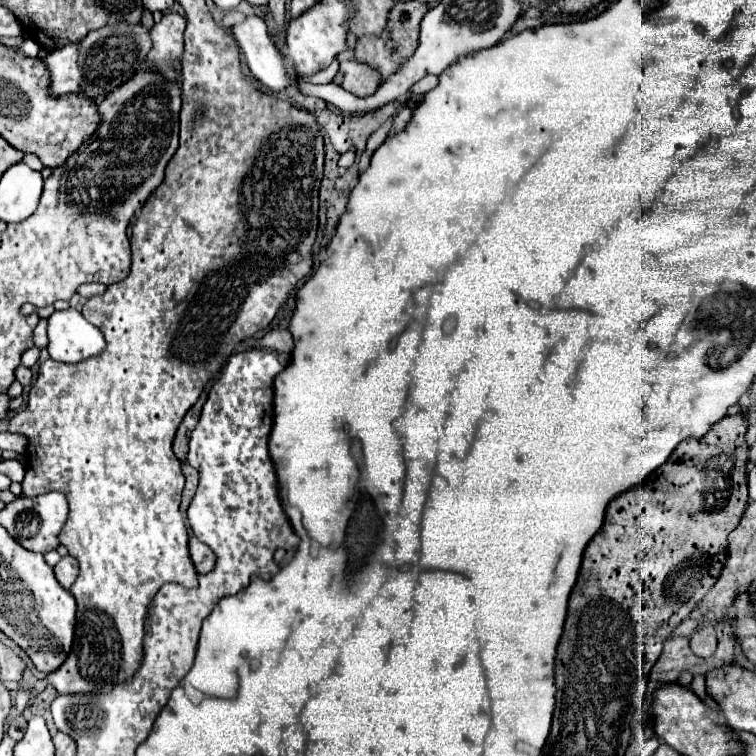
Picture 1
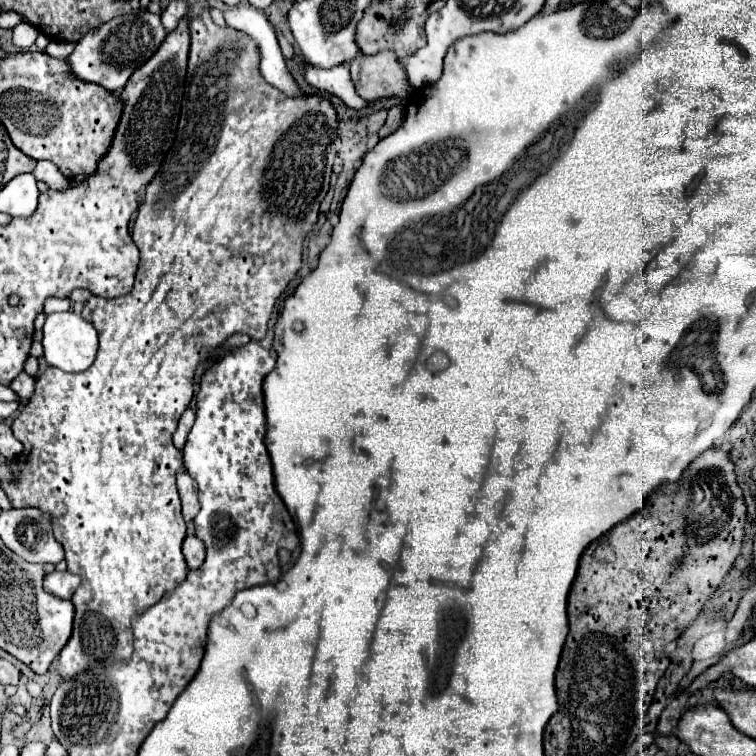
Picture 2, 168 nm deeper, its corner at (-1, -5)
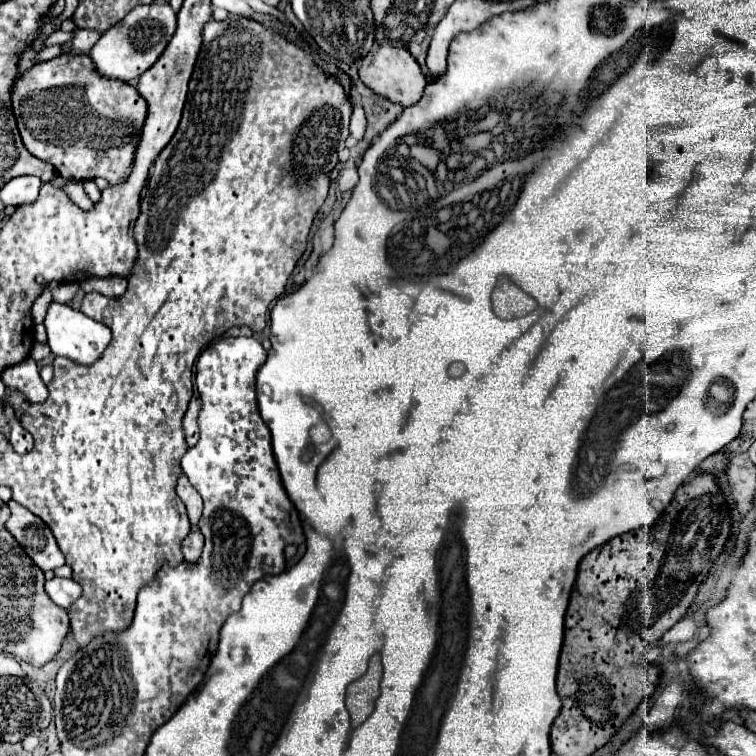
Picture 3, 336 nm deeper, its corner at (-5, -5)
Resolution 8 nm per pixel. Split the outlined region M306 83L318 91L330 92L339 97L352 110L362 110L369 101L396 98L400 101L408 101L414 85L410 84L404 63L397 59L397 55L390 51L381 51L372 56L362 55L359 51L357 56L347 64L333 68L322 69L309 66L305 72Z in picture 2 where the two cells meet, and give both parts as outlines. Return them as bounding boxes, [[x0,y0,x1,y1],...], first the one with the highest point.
[[347,51,414,102],[305,64,369,110]]

